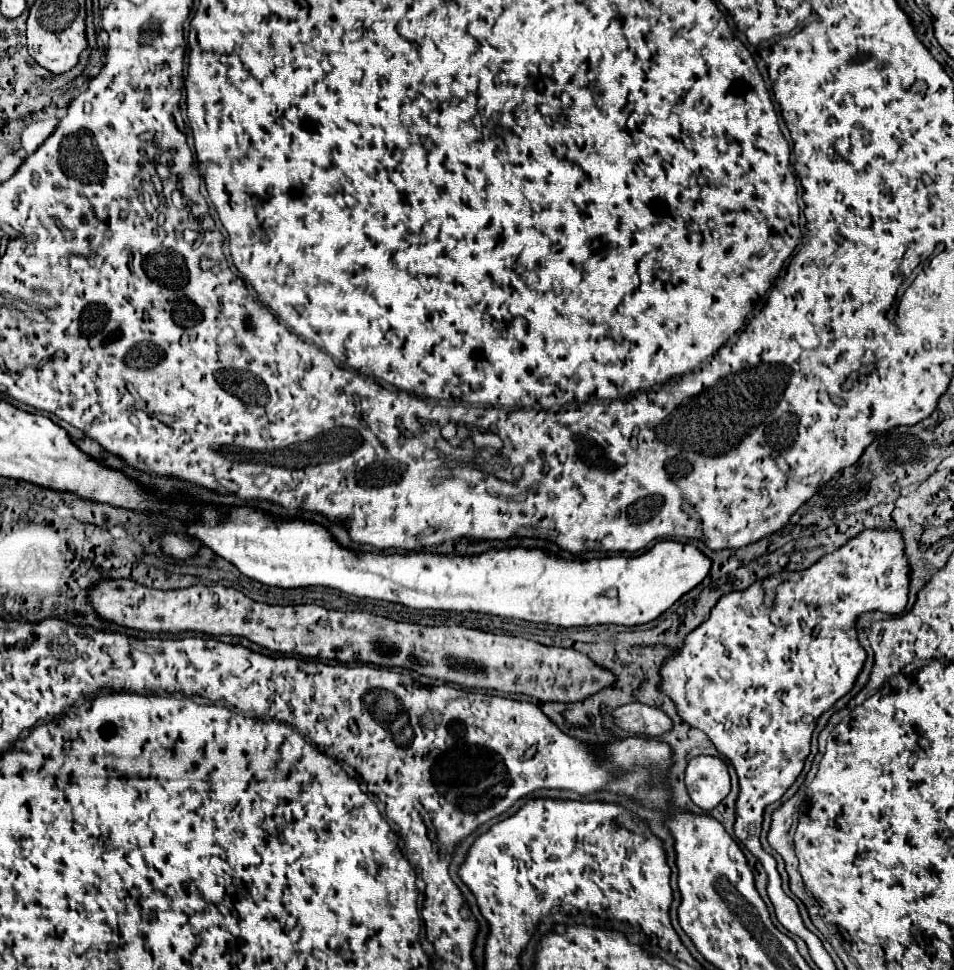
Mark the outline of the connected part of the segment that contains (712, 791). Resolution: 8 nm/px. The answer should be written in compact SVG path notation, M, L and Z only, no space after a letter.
M694 757L686 767L686 789L702 809L716 807L730 791L728 765L720 757Z

